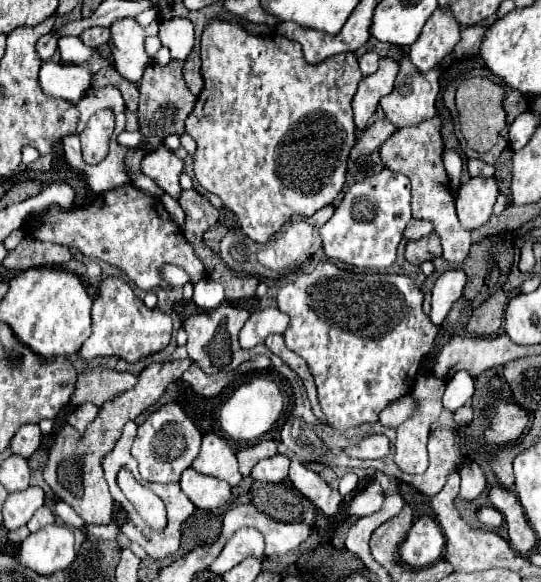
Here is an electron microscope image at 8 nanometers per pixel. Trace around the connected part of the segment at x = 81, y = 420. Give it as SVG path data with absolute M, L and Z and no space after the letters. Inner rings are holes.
M83 403L83 405L75 407L75 411L71 411L71 413L67 415L67 423L69 423L71 427L75 427L77 431L83 433L85 427L95 419L97 411L99 411L99 407L95 407L93 403Z

